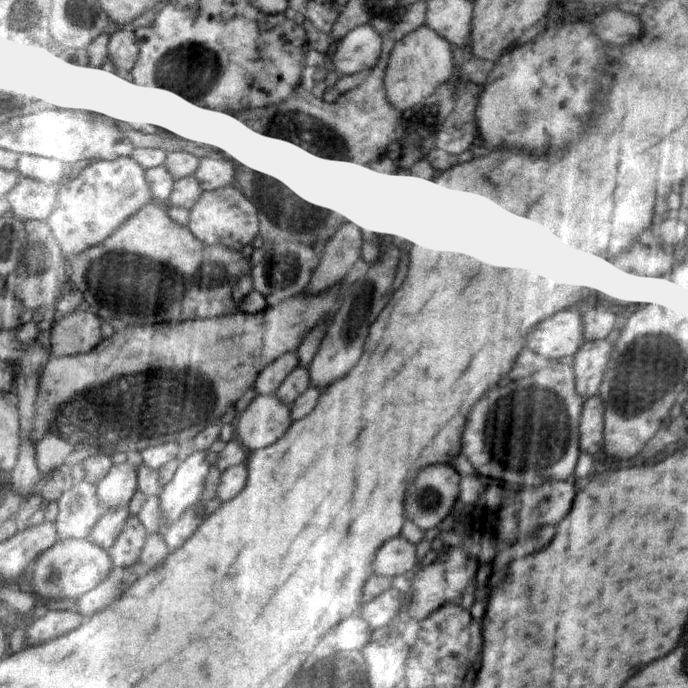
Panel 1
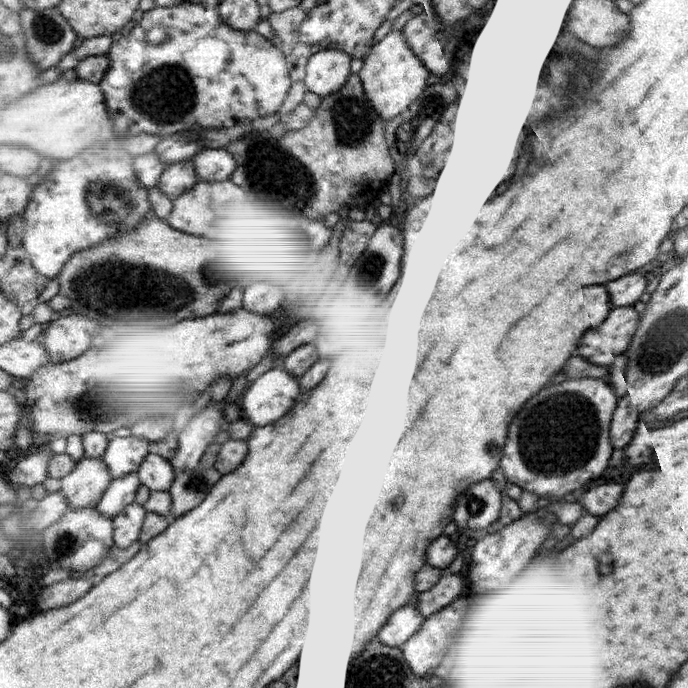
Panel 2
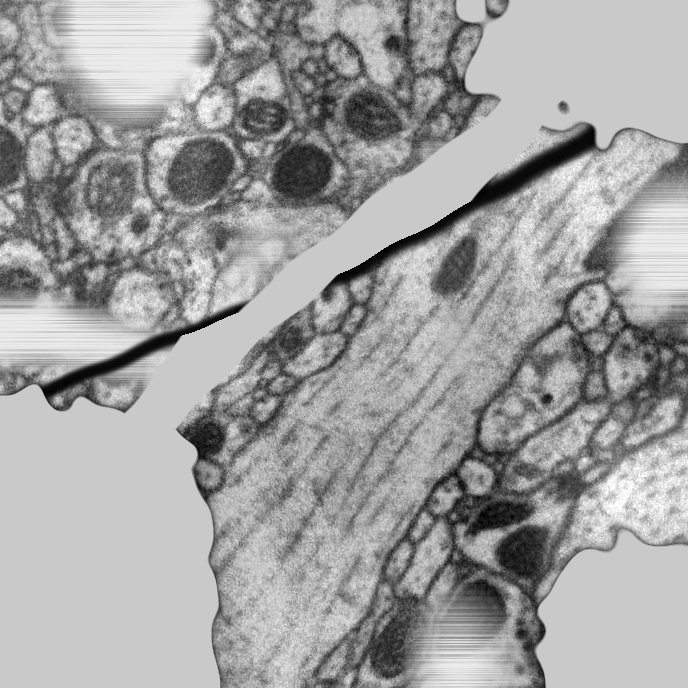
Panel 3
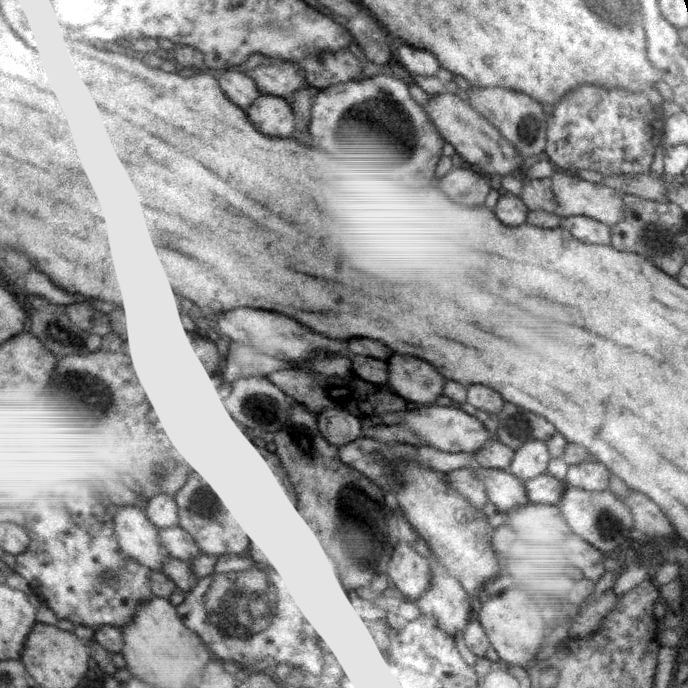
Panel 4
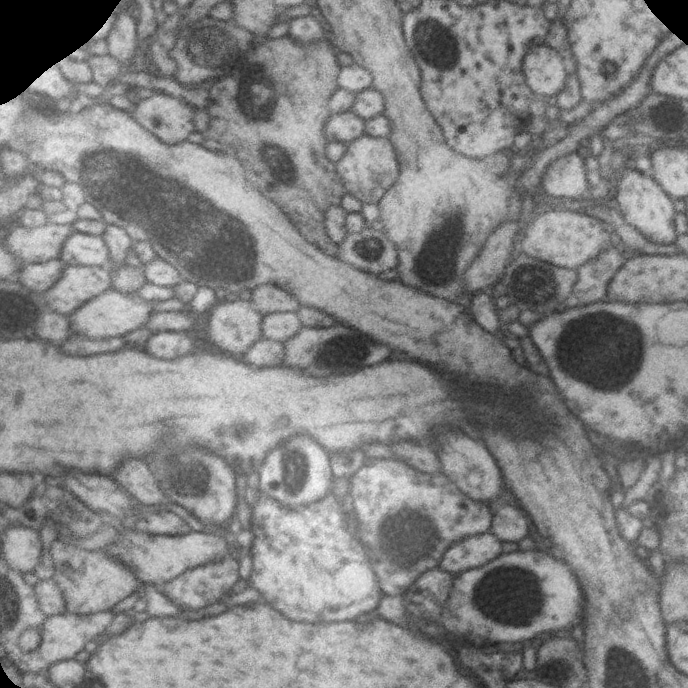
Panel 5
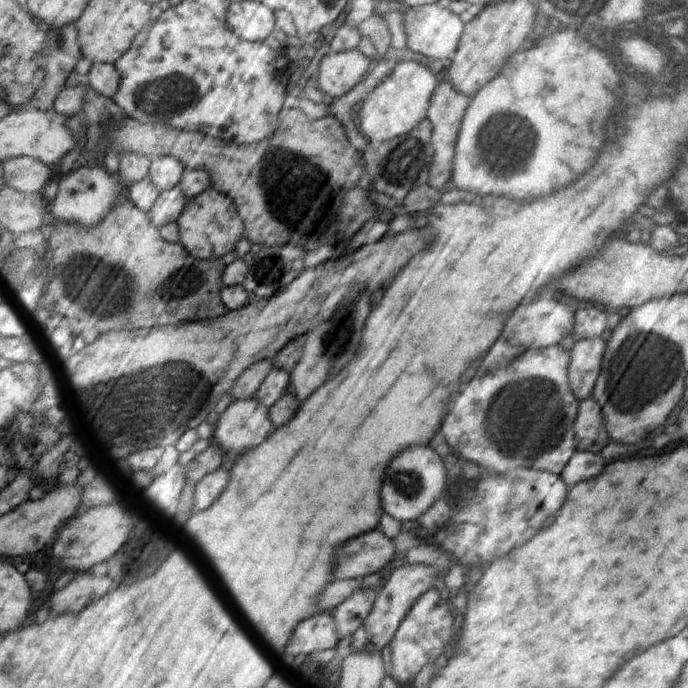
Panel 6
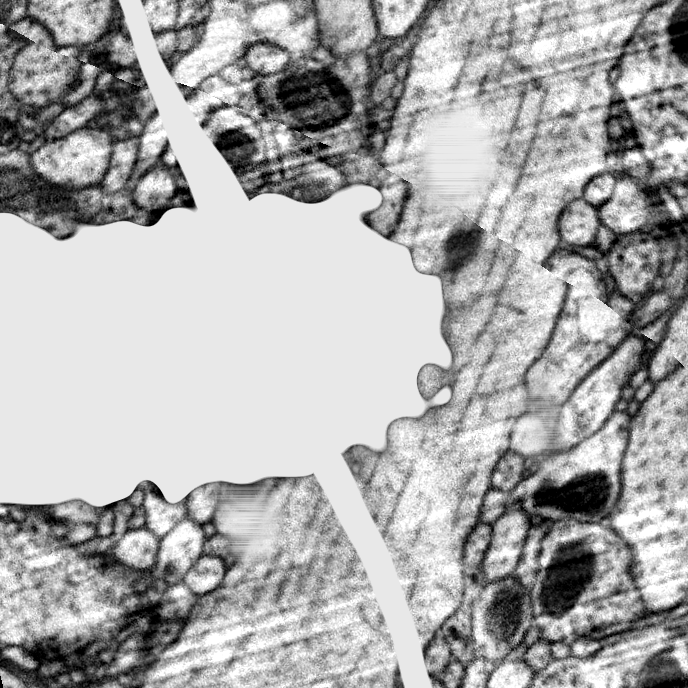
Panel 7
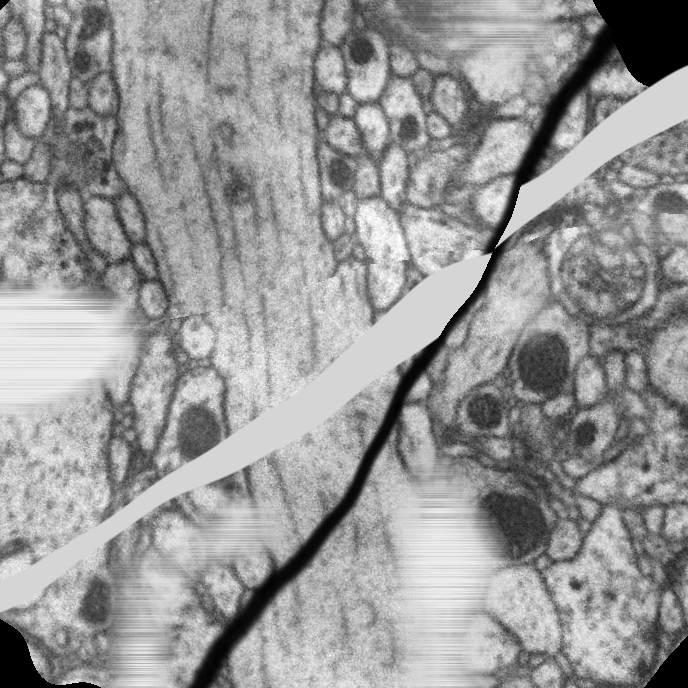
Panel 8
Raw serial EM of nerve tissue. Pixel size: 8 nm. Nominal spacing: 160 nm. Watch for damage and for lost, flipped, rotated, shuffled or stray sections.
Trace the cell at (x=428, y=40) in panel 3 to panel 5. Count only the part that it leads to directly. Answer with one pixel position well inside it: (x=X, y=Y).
(x=565, y=238)

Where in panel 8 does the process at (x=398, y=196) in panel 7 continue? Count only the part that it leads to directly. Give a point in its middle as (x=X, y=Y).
(x=416, y=448)

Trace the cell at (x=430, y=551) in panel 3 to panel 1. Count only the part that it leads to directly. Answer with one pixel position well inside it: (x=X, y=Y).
(x=386, y=659)

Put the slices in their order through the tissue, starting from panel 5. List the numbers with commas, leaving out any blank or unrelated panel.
5, 6, 1, 2, 4, 8, 7, 3

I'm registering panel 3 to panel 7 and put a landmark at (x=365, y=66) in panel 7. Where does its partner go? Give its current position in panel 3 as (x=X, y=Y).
(x=426, y=100)

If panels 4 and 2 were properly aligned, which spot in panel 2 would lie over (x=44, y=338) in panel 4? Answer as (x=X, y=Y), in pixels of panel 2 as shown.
(x=419, y=99)

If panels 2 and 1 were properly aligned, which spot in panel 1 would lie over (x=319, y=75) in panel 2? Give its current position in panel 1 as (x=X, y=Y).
(x=345, y=54)

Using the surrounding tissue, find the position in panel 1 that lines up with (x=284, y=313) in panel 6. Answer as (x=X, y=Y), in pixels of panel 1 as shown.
(x=293, y=325)

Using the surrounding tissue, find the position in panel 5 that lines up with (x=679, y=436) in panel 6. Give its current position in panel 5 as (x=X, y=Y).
(x=486, y=665)

